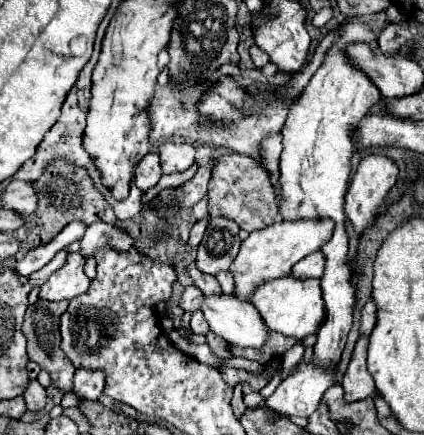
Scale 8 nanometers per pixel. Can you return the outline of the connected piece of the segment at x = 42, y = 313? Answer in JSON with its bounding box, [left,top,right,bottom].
[22,301,74,393]

